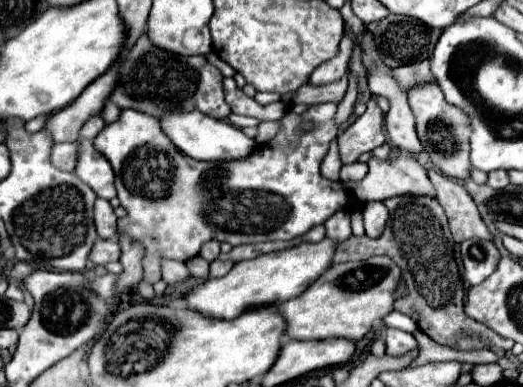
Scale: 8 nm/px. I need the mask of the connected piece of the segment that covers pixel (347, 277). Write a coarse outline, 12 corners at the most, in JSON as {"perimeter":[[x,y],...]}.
{"perimeter":[[386,255],[278,305],[290,339],[362,339],[406,295]]}

